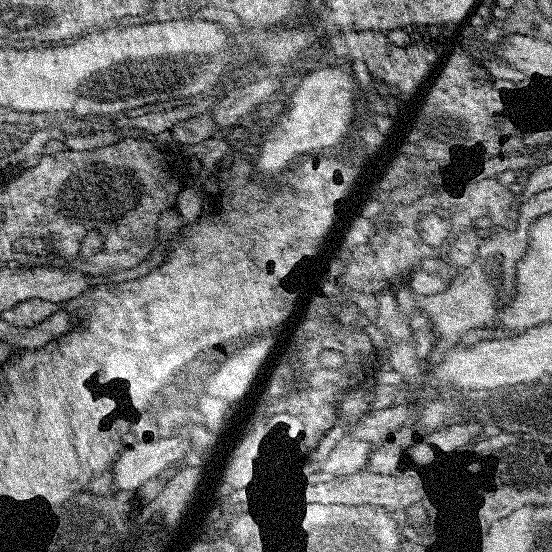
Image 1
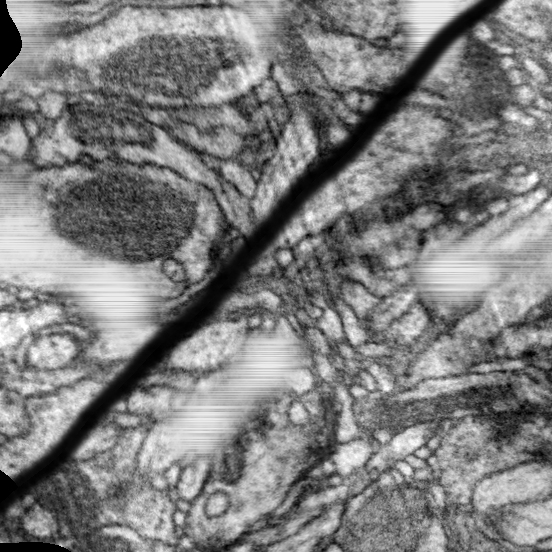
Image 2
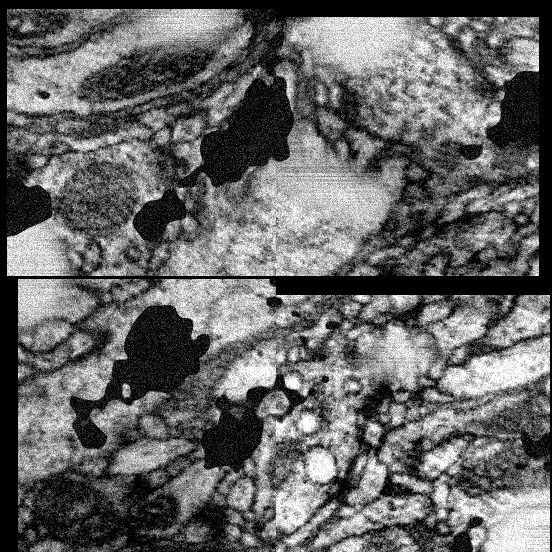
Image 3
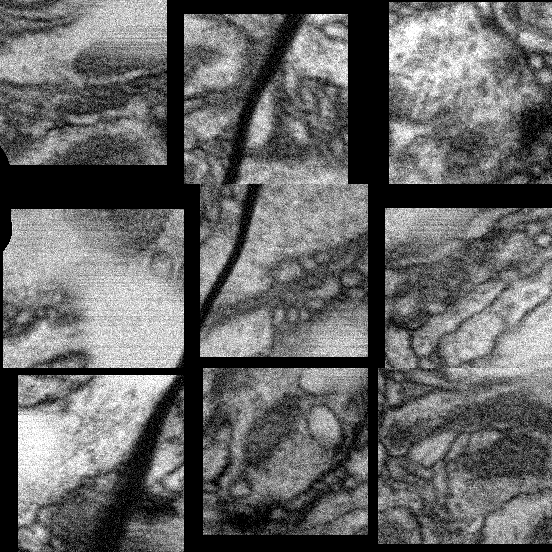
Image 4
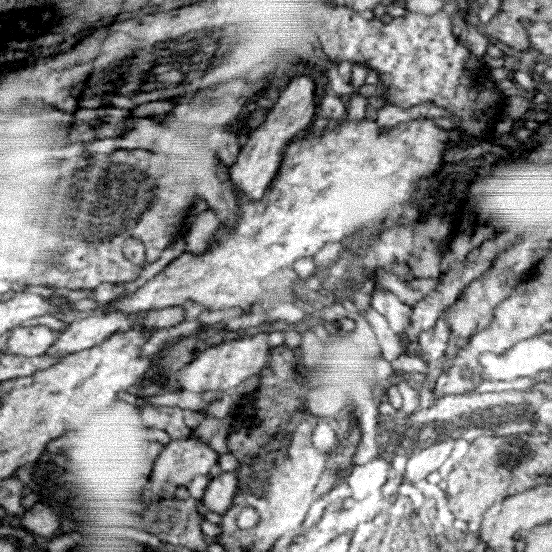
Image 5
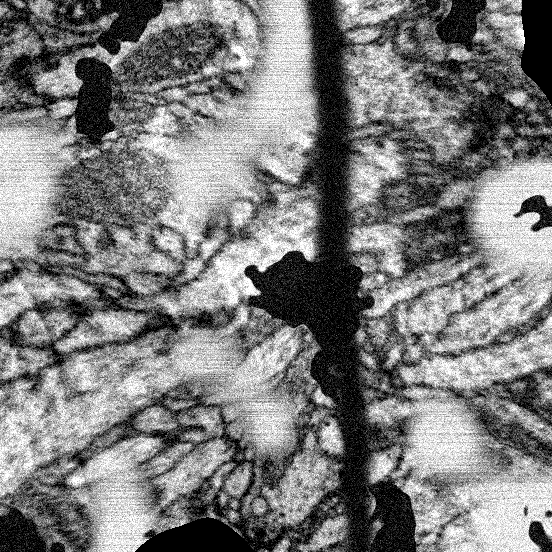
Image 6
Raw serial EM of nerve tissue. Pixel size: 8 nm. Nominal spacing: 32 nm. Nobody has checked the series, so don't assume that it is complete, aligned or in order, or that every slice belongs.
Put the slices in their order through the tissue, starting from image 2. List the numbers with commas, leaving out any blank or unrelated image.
2, 5, 6, 4, 3, 1

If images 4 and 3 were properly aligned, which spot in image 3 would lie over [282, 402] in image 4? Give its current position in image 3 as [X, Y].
[280, 446]

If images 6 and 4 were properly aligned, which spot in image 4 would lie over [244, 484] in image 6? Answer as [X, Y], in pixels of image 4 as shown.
[219, 465]

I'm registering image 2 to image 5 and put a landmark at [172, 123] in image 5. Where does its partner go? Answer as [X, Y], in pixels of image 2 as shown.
[186, 144]

